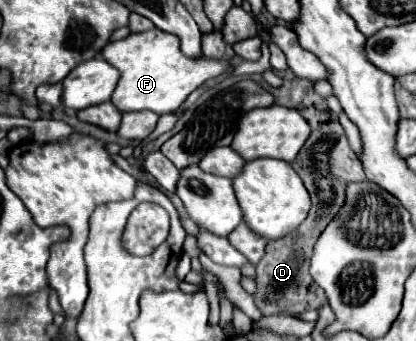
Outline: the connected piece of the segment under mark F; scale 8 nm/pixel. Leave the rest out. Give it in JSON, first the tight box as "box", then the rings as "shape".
{"box":[102,28,232,114],"shape":[[[158,28],[130,34],[124,40],[106,44],[102,56],[120,70],[120,82],[112,94],[112,102],[120,112],[152,110],[156,114],[170,114],[178,110],[194,88],[224,74],[232,64],[230,60],[206,58],[204,54],[198,58],[186,58],[180,50],[178,38]]]}

